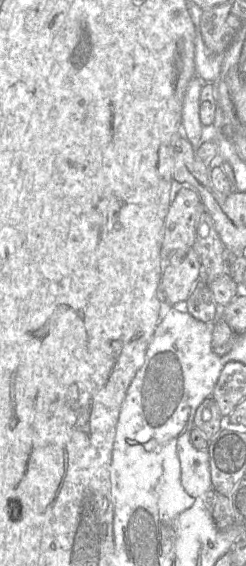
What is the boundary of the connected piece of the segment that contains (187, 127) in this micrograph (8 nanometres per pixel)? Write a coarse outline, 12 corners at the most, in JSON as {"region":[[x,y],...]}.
{"region":[[191,79],[182,108],[181,133],[195,150],[203,126],[199,115],[203,83]]}

